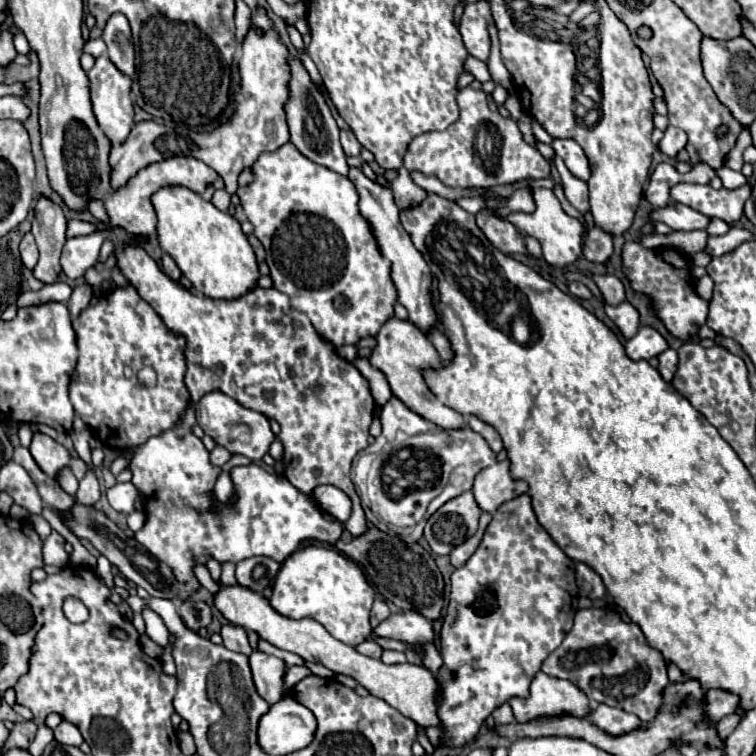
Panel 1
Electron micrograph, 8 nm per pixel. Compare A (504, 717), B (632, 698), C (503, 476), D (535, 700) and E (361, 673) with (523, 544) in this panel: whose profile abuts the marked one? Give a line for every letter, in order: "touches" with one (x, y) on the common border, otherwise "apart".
A: touches (499, 707)
B: touches (560, 642)
C: touches (508, 500)
D: touches (529, 689)
E: touches (435, 700)

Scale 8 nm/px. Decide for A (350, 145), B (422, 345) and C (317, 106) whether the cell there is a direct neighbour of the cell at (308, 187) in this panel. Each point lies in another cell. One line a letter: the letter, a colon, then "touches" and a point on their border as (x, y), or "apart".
A: apart
B: touches (384, 324)
C: touches (314, 161)

